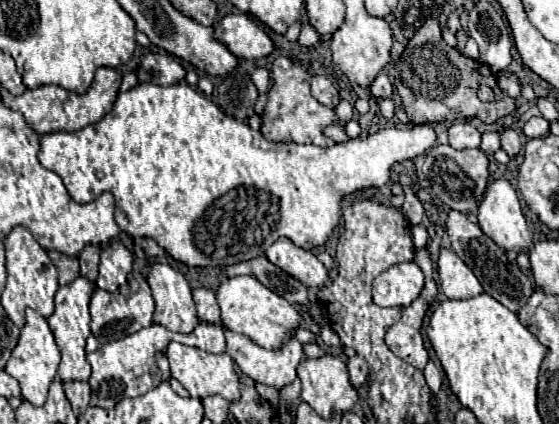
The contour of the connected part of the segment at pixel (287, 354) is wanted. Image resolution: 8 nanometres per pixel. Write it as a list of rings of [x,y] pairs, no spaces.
[[[226,331],[226,343],[228,343],[228,355],[238,363],[242,373],[252,377],[256,383],[272,385],[276,389],[280,389],[296,379],[296,367],[304,359],[302,343],[294,335],[290,335],[290,339],[278,351],[268,351],[268,349],[256,345],[252,339],[248,339],[240,333],[232,333],[232,331]]]

